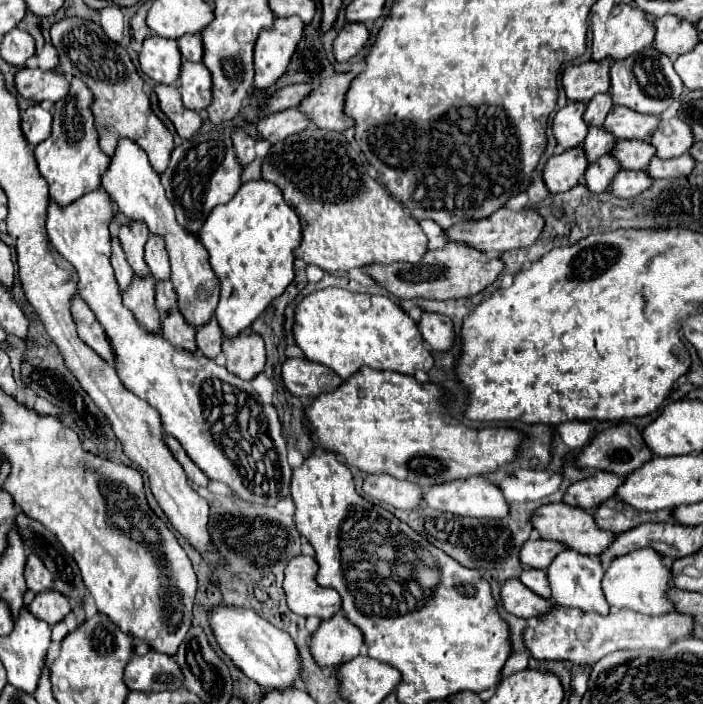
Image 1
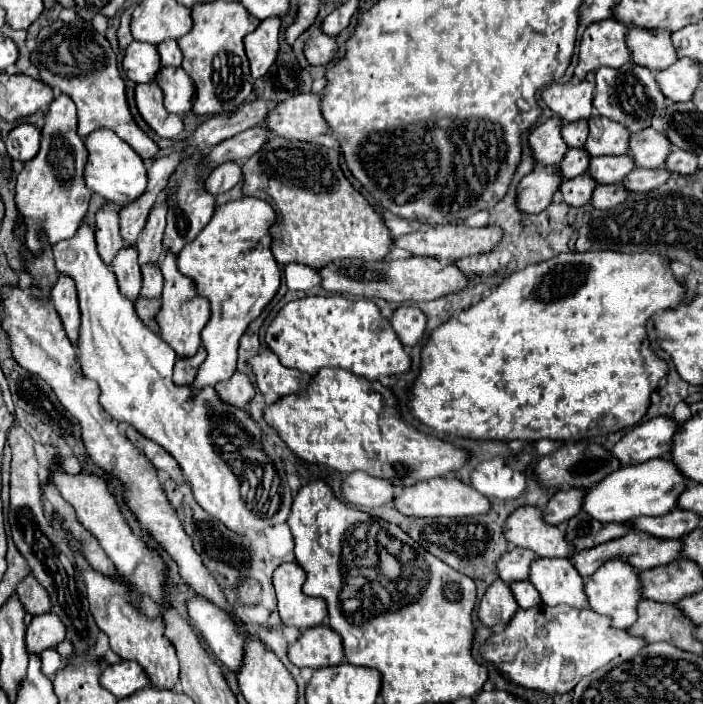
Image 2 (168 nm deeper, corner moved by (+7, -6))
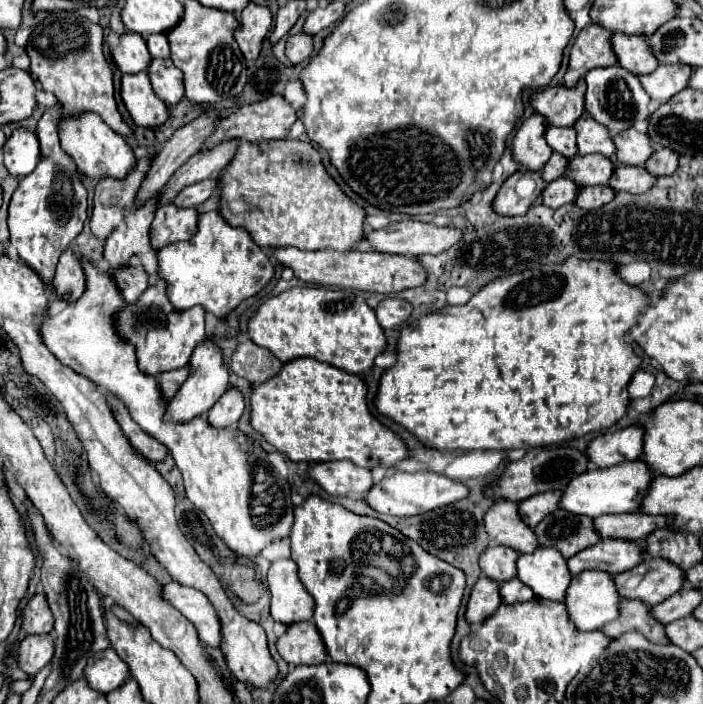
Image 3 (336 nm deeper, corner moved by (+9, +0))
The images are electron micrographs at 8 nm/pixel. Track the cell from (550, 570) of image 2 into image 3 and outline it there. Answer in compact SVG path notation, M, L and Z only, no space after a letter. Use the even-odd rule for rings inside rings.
M541 547L533 553L519 555L517 577L529 585L535 595L551 601L563 601L571 583L567 561L551 547Z

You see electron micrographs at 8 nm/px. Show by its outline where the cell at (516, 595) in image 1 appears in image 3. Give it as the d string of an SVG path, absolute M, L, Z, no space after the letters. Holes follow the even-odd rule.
M481 577L473 591L471 591L471 599L467 603L467 621L471 627L479 627L487 617L491 617L499 607L501 607L503 599L499 595L499 583L495 583L493 579Z

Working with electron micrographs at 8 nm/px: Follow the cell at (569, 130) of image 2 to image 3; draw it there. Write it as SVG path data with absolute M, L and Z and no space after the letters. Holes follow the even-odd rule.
M549 127L547 133L545 133L545 139L547 143L553 147L553 151L565 155L567 159L575 157L577 155L577 133L573 127Z

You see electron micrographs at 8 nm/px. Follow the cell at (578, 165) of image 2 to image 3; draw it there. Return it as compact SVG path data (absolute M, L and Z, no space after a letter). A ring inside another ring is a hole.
M553 153L551 155L551 159L547 161L547 165L543 167L543 179L549 183L549 181L555 181L555 179L559 179L559 177L563 177L565 175L565 171L567 171L567 159L563 157L563 155L557 155L557 153Z

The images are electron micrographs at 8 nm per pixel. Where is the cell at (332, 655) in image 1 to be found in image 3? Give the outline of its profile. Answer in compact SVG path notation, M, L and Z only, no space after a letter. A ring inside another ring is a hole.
M313 621L289 625L287 633L277 639L277 651L289 665L311 665L327 659L327 649Z

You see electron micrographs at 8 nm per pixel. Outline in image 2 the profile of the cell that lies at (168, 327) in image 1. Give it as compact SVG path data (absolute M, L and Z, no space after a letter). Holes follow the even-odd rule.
M139 297L135 301L135 311L137 315L141 317L141 321L155 333L159 333L159 327L157 327L157 321L155 321L155 313L159 311L159 299L145 299L145 297Z

